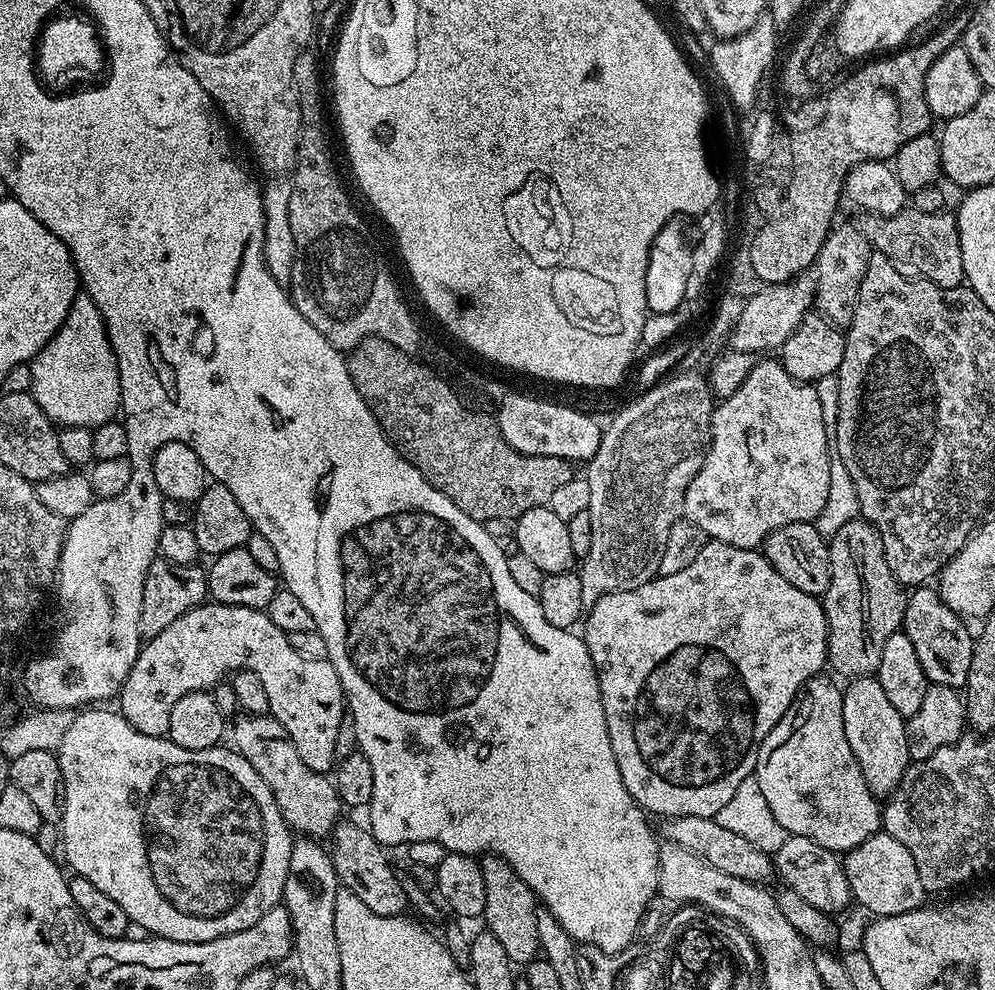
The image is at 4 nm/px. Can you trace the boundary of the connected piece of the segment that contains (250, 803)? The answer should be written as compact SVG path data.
M92 706L87 710L77 711L58 749L60 765L62 766L62 778L64 779L64 819L62 827L64 827L64 856L68 859L69 864L67 864L67 867L69 869L72 867L71 871L75 875L84 876L90 882L94 882L94 886L98 886L98 890L102 890L102 894L107 894L110 898L114 898L114 902L118 902L118 906L122 906L122 910L126 910L129 921L146 926L146 930L153 937L162 940L186 942L187 944L210 942L214 938L222 938L226 934L234 934L238 930L246 930L246 926L254 926L254 922L258 922L258 918L262 918L262 914L266 914L266 910L277 907L281 903L284 887L286 886L286 874L290 870L290 850L294 839L292 829L282 818L282 810L278 810L278 802L274 802L274 794L270 790L270 786L266 786L266 782L262 782L262 774L258 774L258 770L254 770L254 766L250 766L250 762L246 762L246 758L242 758L242 754L231 747L228 747L228 749L224 748L225 746L217 746L206 750L186 750L186 746L178 746L174 741L163 736L147 736L138 730L134 730L134 726L130 726L130 722L126 722L126 718L120 715L119 711L112 710L112 712L107 712L104 708L107 707Z

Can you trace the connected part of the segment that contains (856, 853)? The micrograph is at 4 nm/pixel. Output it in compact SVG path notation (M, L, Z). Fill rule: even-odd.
M883 830L866 838L866 842L862 842L857 848L851 848L843 861L853 901L857 905L860 903L866 911L873 912L873 917L906 914L925 903L922 878L918 878L918 866L914 866L910 850L906 850L906 846L898 842L898 838L890 838L890 834Z

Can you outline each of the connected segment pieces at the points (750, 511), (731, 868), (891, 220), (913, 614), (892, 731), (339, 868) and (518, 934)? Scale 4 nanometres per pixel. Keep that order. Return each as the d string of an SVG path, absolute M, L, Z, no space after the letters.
M761 359L752 367L746 382L742 382L742 386L738 386L738 390L734 390L734 394L723 397L715 405L712 414L712 444L708 447L708 453L702 462L702 470L698 470L698 474L694 474L694 482L690 482L690 486L686 490L684 516L690 522L694 522L694 526L701 528L713 540L721 540L723 544L729 544L735 548L759 549L763 545L764 539L774 530L794 522L815 521L822 506L826 506L826 493L830 490L829 447L830 442L826 438L826 422L822 422L822 402L818 402L815 387L811 383L790 378L790 374L786 374L779 359Z
M674 816L664 828L664 832L671 843L678 846L686 846L686 850L690 850L694 854L698 854L698 858L702 858L706 862L710 862L710 866L714 866L718 870L722 870L722 874L730 874L734 878L742 878L748 880L752 884L763 885L764 880L768 880L774 876L774 860L771 855L762 850L758 850L758 846L754 846L754 842L746 842L746 838L742 838L738 834L733 834L731 830L726 830L726 826L722 826L715 820L706 816Z
M911 206L893 216L868 216L862 231L875 251L894 262L898 274L915 280L929 280L943 288L958 288L965 283L962 242L955 215L951 211L920 212Z
M916 586L907 593L902 631L918 653L918 662L922 662L922 670L929 684L950 686L957 690L967 685L974 632L964 624L967 624L965 617L950 610L935 587Z
M875 675L857 676L849 679L847 684L842 698L842 726L846 726L846 742L850 742L850 750L854 750L862 778L866 778L866 786L870 786L873 796L887 798L902 782L910 763L908 725L905 717L900 716L886 698Z
M344 818L332 830L330 855L336 876L340 879L341 885L358 894L358 898L362 898L362 902L366 902L366 906L370 906L374 914L405 915L404 907L409 907L410 901L406 898L398 872L392 869L392 864L384 853L387 852L385 845L379 844L375 835L363 823L360 824Z
M484 854L479 857L482 878L486 881L486 906L482 917L483 927L502 942L513 965L523 966L537 959L540 952L538 942L538 901L536 894L518 878L518 870L506 862L504 856Z

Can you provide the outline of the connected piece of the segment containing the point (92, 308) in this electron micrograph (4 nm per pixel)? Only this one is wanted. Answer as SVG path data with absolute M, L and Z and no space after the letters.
M86 294L77 295L66 322L56 336L31 361L32 387L30 393L38 406L56 426L66 428L91 428L117 419L120 406L120 374L116 365L116 355L108 340L108 328L100 317L100 308Z

